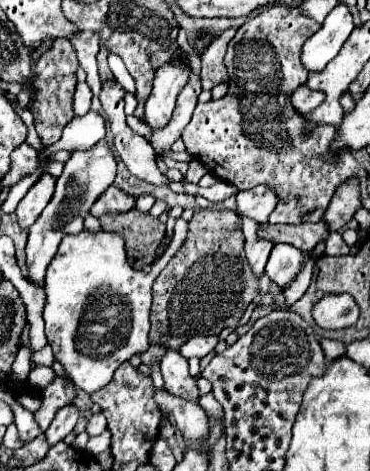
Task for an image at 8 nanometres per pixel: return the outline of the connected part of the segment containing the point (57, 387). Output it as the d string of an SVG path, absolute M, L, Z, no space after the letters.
M55 378L51 386L47 386L45 390L41 390L41 410L35 412L35 418L39 420L39 426L43 430L49 428L49 424L53 422L55 414L59 408L71 404L75 398L75 390L71 386L71 382L65 382L61 378Z

